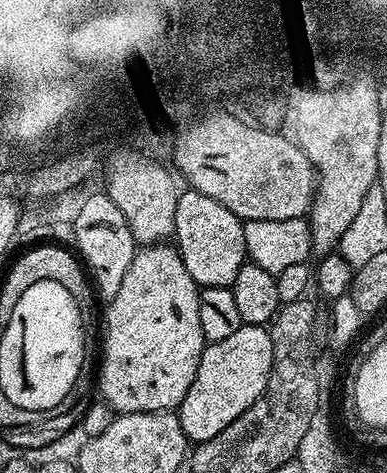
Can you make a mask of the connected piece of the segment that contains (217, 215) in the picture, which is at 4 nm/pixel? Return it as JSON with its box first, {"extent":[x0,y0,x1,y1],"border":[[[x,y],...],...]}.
{"extent":[172,188,247,289],"border":[[[192,188],[179,192],[172,237],[188,275],[202,289],[233,286],[240,267],[247,264],[243,224],[242,218],[228,211],[224,203],[216,203],[216,199],[208,199],[208,195]]]}

